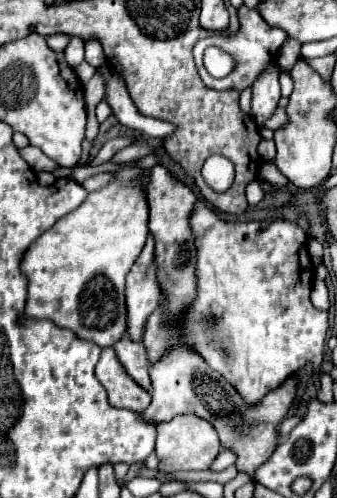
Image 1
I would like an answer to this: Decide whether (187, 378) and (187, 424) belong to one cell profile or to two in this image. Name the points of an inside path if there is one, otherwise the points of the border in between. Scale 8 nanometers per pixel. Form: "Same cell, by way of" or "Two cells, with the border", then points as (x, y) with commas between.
Two cells, with the border (155, 428), (161, 422), (172, 420), (175, 416), (194, 414), (213, 425), (223, 448)

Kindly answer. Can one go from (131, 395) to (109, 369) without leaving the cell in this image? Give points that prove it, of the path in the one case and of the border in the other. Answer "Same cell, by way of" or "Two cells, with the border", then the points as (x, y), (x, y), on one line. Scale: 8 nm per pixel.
Same cell, by way of (117, 385)

